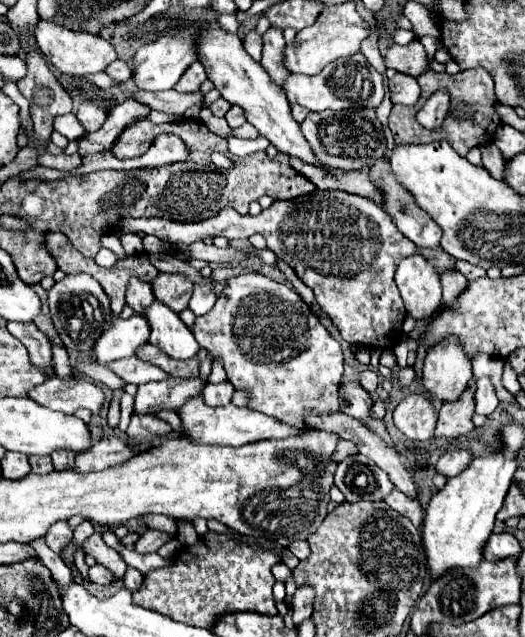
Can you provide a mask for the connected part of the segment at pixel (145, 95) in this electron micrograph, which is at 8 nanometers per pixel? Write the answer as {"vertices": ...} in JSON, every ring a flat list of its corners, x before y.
{"vertices":[[165,90,165,92,137,92,137,100,143,104,149,104,153,110,163,110,171,114,185,114,191,106,205,106,205,94,203,92,189,92,181,94,177,90]]}

